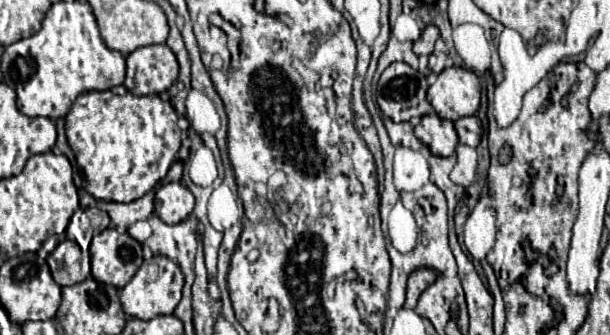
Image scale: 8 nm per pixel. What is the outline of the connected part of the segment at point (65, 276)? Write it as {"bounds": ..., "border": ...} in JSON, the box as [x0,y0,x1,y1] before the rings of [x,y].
{"bounds":[48,239,86,286],"border":[[[66,239],[60,242],[48,256],[48,266],[56,284],[72,286],[84,281],[86,278],[82,275],[81,259],[80,246],[75,241]]]}

